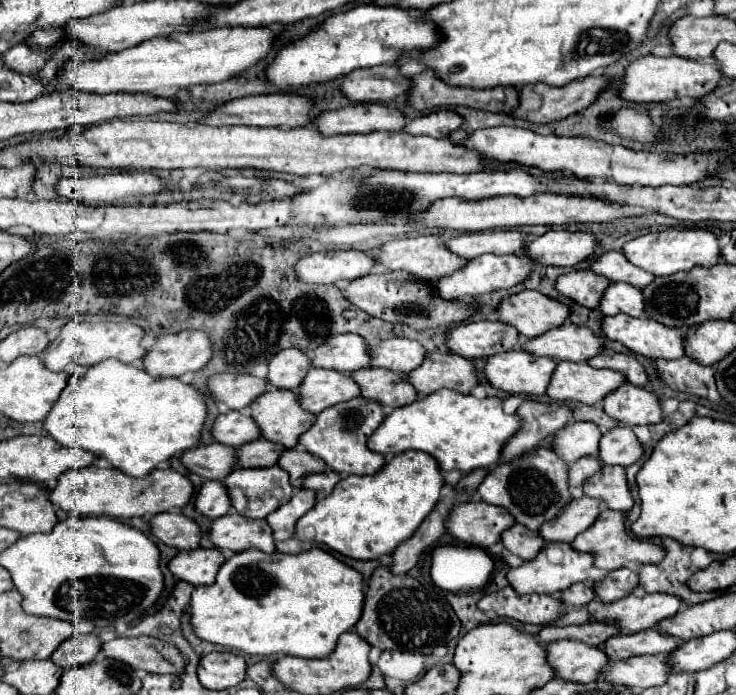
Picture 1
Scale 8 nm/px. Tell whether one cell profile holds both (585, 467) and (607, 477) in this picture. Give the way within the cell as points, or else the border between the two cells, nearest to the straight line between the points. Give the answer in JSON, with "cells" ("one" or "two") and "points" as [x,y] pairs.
{"cells":"two","points":[[585,495],[582,486],[585,485],[587,479],[590,479],[596,472],[599,472],[603,465]]}

